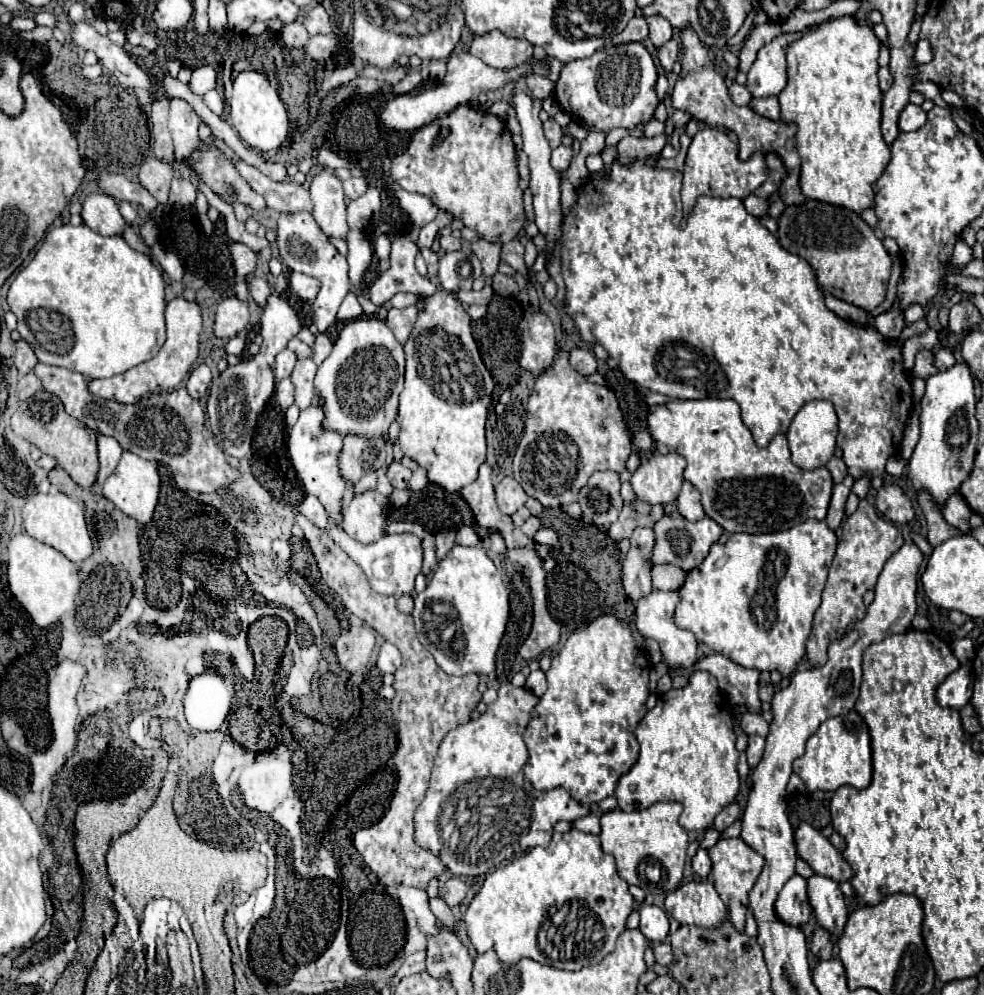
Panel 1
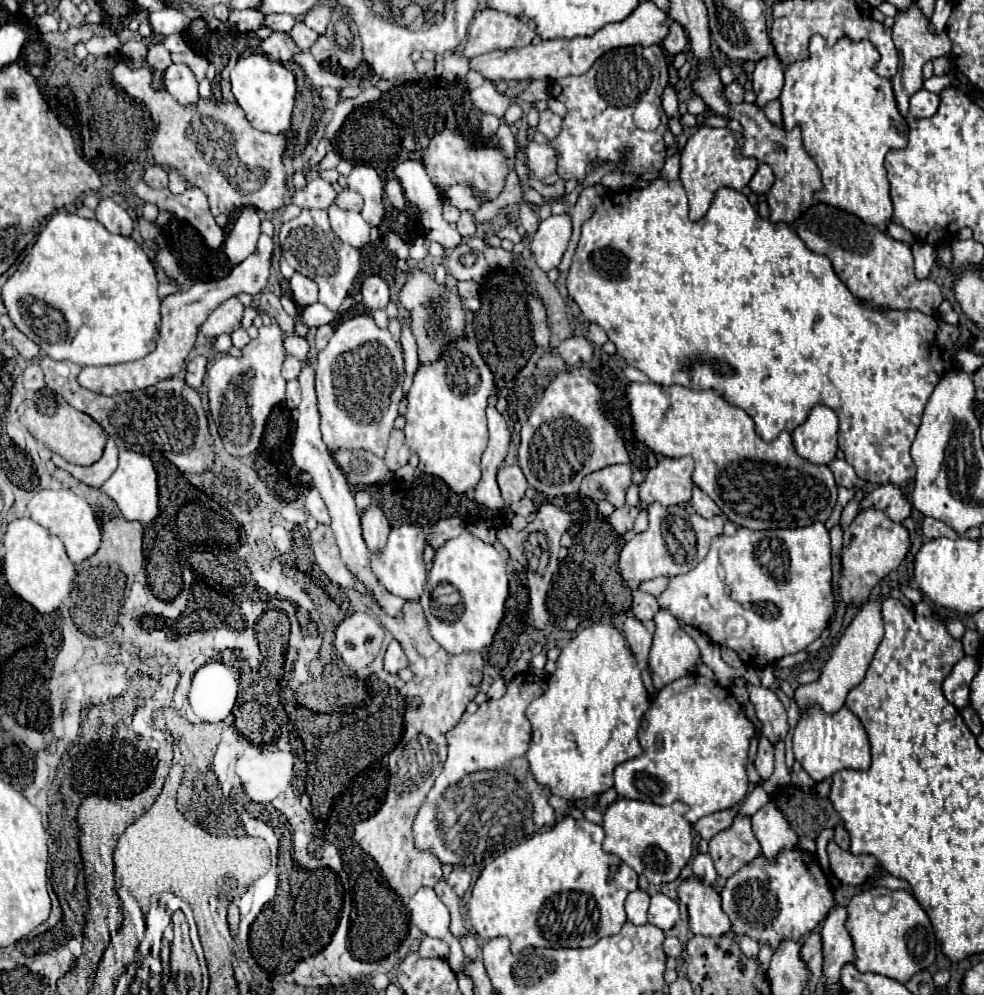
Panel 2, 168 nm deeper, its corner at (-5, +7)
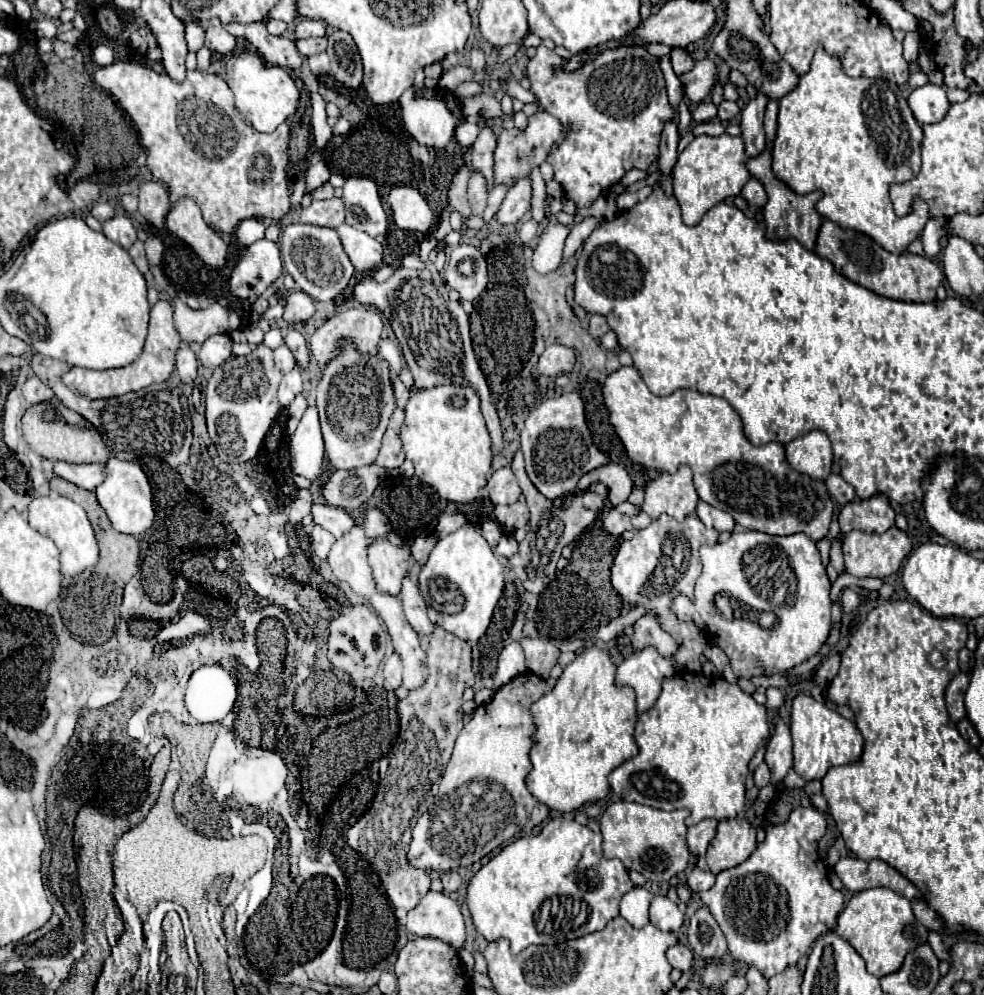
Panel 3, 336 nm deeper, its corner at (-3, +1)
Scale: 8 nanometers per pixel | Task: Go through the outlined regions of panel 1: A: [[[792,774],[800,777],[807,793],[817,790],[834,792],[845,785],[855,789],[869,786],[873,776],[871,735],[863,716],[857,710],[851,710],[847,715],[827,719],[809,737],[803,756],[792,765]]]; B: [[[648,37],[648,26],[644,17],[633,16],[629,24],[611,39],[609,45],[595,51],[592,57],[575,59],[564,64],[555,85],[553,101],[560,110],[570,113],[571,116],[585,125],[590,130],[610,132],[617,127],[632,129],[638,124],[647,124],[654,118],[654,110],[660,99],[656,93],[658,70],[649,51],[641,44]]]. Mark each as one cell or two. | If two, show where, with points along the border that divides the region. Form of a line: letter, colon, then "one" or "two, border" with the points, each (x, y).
A: one
B: two, border (640, 42), (631, 41), (609, 45)

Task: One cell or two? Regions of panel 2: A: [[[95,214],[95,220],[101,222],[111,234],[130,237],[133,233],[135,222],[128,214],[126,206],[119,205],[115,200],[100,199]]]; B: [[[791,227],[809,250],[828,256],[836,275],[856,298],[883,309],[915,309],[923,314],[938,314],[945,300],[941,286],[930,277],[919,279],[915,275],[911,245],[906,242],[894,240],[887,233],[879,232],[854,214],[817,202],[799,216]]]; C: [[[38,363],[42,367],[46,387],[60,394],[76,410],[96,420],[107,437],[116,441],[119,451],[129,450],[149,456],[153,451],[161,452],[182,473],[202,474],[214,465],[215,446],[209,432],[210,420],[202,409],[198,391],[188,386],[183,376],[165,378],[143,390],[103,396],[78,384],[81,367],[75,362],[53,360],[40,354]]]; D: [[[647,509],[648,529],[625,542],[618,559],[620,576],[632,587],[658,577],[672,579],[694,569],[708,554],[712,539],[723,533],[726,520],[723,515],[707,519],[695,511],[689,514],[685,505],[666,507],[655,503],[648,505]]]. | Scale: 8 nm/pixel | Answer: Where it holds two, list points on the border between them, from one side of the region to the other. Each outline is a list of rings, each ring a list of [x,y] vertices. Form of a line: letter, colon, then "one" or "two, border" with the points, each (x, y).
A: one
B: one
C: one
D: one

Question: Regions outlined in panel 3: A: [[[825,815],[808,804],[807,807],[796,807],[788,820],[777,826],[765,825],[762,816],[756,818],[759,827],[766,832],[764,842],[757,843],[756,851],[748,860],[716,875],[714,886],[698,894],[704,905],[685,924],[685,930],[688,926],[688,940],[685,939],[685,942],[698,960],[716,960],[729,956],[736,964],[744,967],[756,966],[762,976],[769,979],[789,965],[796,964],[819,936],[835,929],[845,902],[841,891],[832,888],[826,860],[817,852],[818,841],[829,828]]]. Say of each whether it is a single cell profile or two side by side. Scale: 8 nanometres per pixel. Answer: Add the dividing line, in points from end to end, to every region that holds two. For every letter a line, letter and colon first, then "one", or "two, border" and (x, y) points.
A: two, border (704, 905), (719, 925), (719, 929), (726, 940), (726, 952), (728, 955)

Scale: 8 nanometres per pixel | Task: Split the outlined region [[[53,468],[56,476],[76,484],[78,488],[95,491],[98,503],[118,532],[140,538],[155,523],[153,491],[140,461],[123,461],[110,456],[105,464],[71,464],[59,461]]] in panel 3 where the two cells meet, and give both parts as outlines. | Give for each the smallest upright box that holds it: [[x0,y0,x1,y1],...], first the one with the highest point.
[[95,456,155,538],[53,461,105,491]]

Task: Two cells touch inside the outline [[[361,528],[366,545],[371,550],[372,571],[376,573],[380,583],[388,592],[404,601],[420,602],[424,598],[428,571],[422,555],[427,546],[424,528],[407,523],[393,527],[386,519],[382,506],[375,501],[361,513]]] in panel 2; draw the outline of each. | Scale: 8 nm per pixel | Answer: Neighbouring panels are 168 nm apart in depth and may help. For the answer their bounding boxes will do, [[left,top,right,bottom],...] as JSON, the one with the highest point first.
[[361,501,391,553],[371,523,428,602]]

